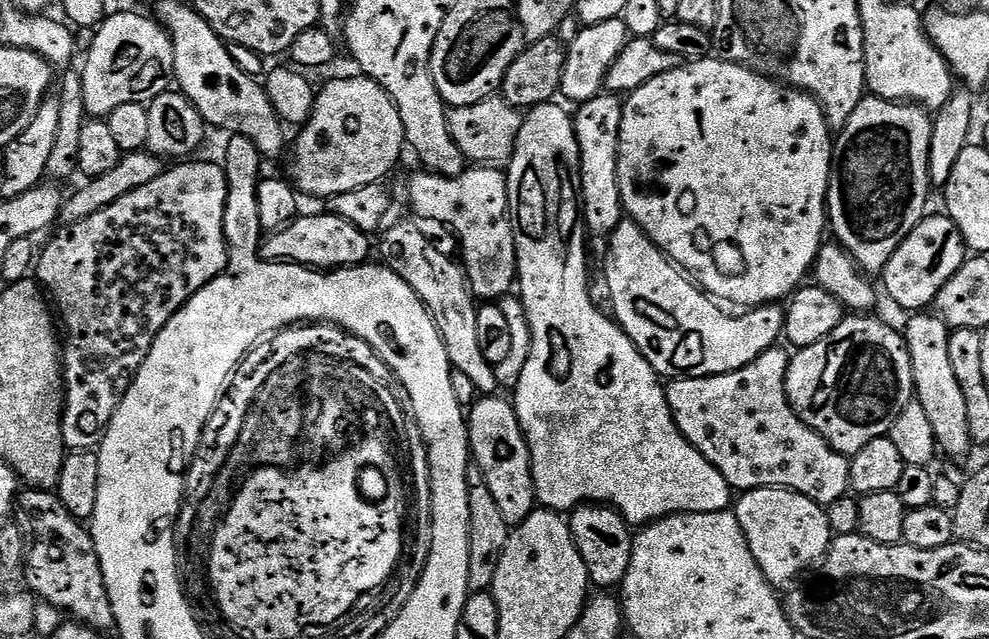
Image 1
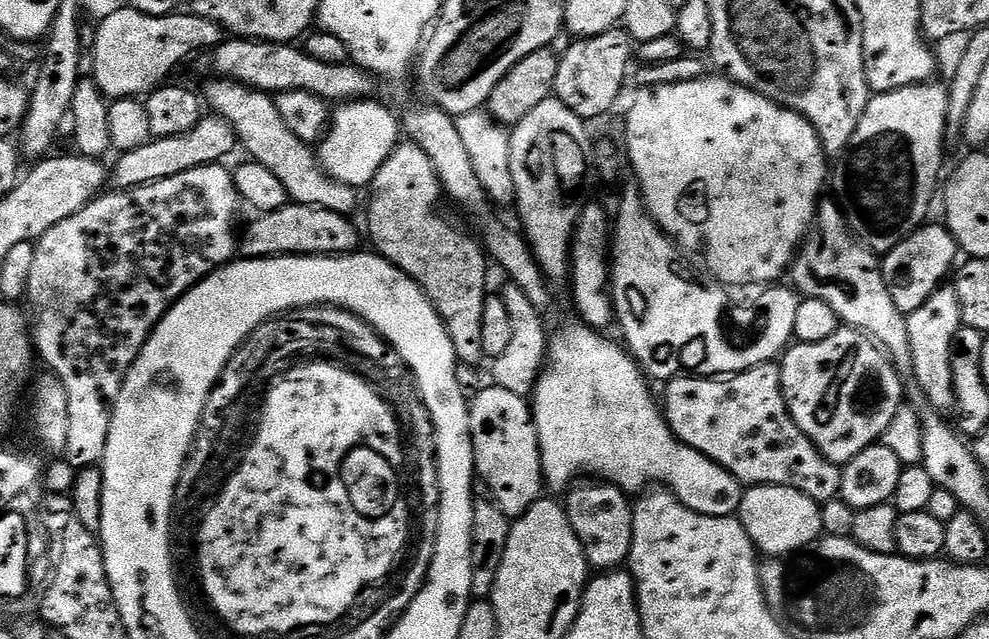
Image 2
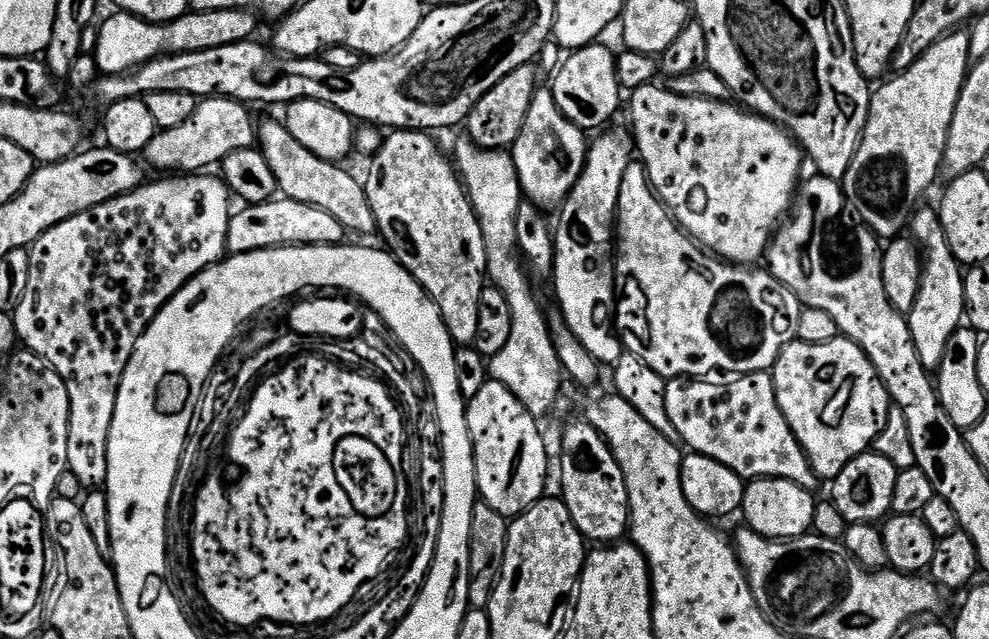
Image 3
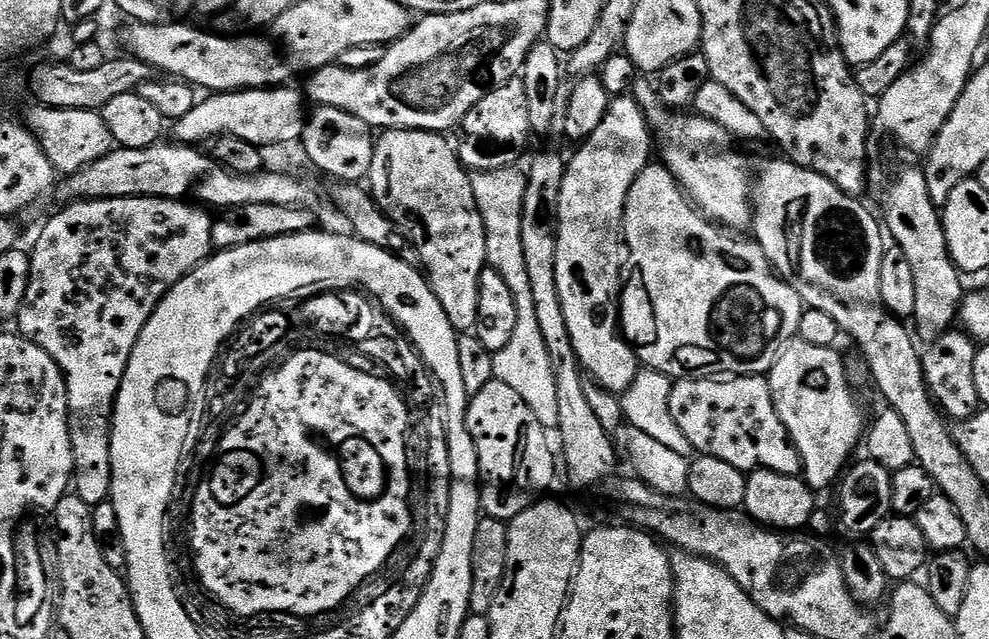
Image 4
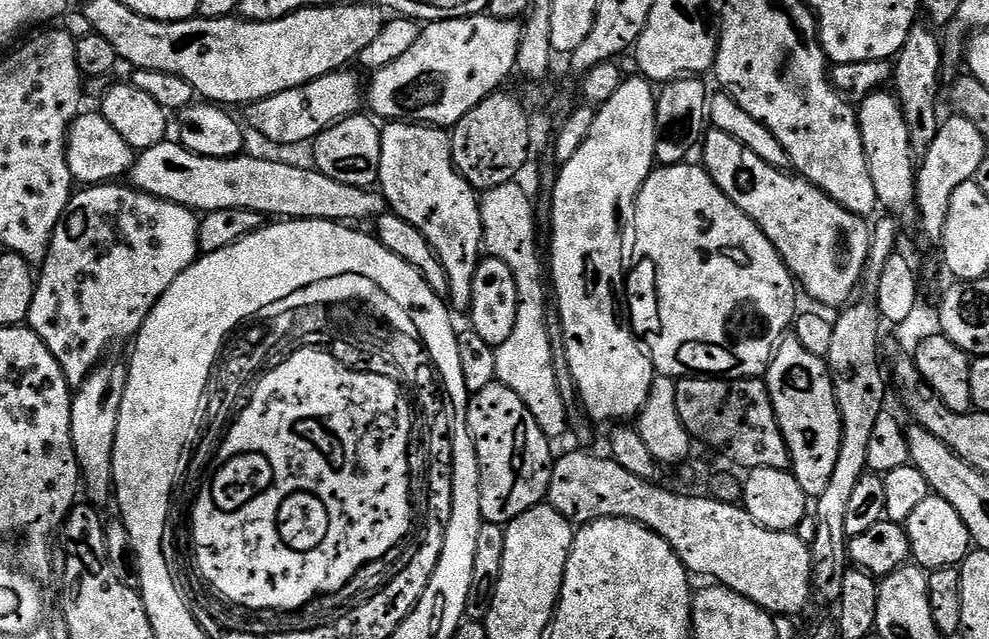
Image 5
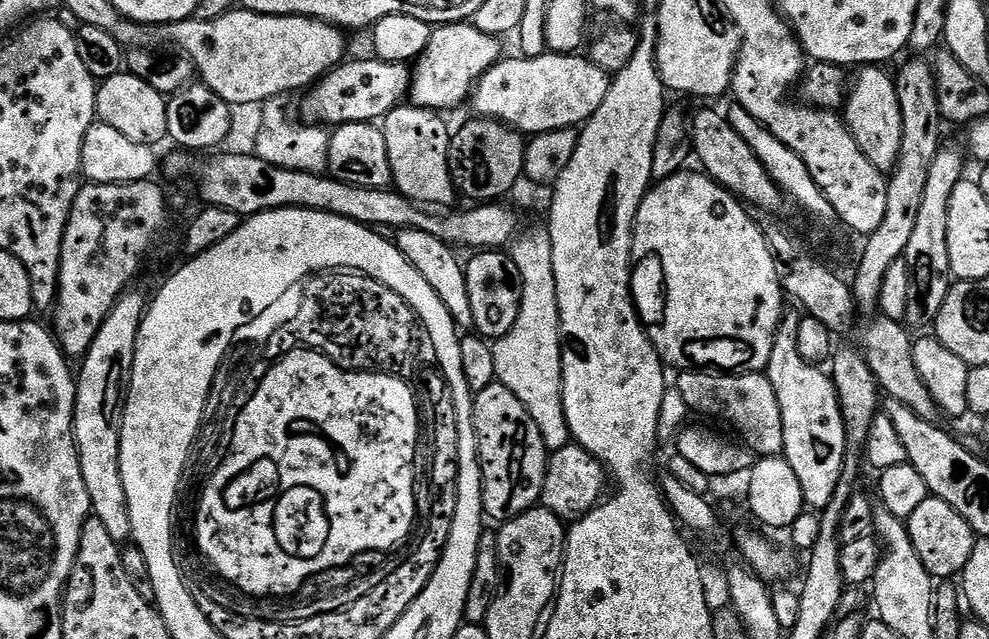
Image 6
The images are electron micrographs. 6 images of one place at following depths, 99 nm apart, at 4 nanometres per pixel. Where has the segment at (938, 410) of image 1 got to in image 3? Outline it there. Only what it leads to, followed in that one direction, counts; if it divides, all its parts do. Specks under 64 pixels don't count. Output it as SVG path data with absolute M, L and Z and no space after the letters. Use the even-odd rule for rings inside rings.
M921 207L910 221L910 236L918 245L922 256L920 289L912 309L907 312L910 334L918 350L922 366L929 370L939 369L942 354L946 354L946 342L950 334L962 327L964 310L964 272L959 260L950 250L950 242L944 233L939 211ZM912 232L912 233L911 233Z

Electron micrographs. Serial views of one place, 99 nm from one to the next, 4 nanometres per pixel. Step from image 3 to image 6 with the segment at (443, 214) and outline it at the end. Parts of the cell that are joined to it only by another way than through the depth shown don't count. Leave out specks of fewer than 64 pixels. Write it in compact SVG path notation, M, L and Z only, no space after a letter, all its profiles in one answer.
M408 102L397 106L382 121L395 191L421 206L448 204L458 196L448 165L450 127L448 128L444 118L441 113L433 112L431 108L416 108Z

